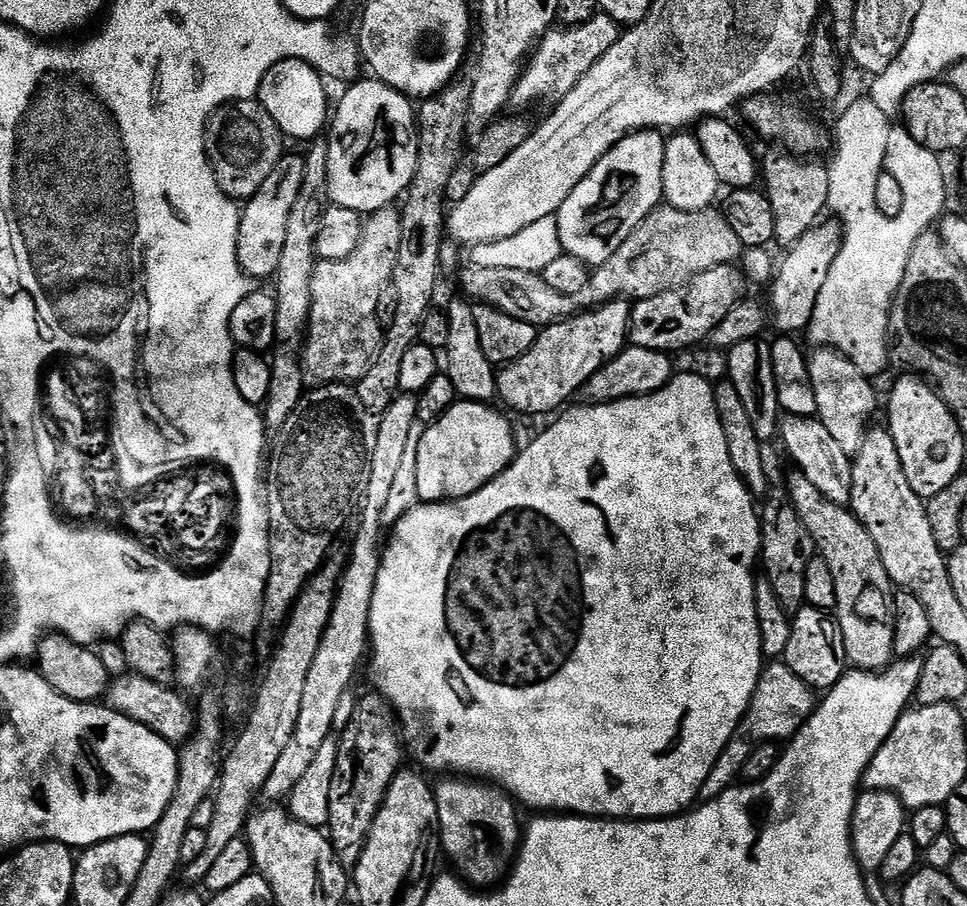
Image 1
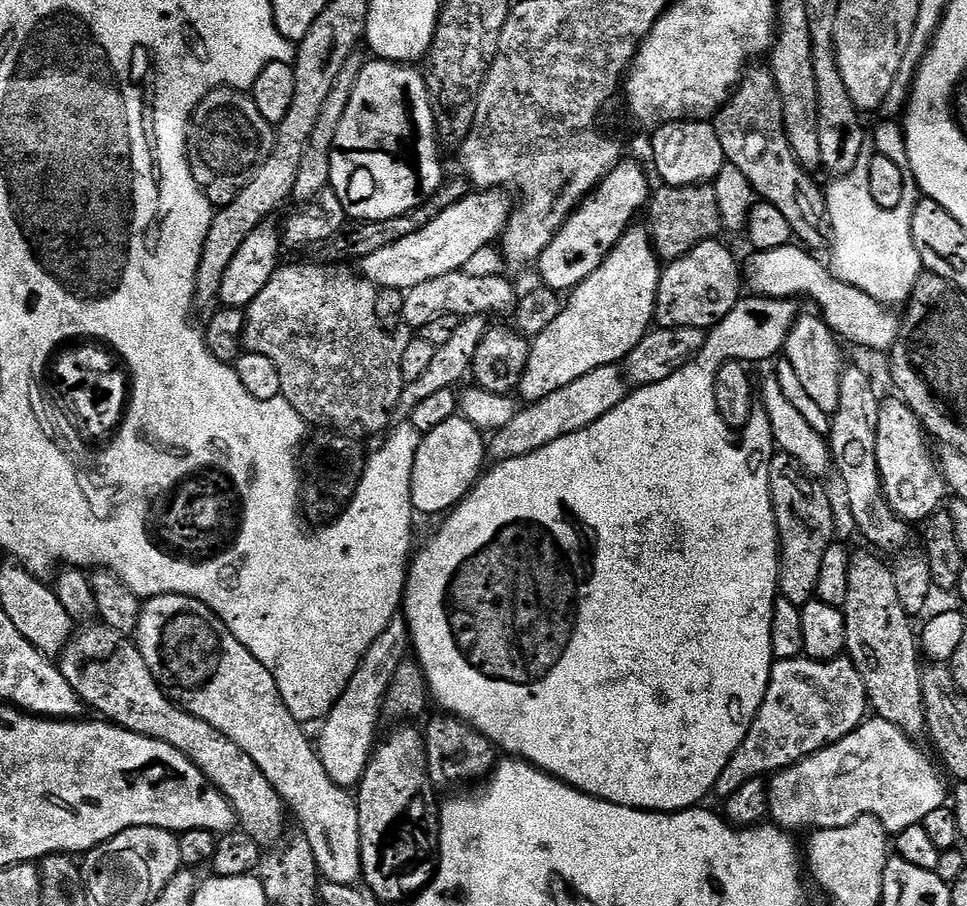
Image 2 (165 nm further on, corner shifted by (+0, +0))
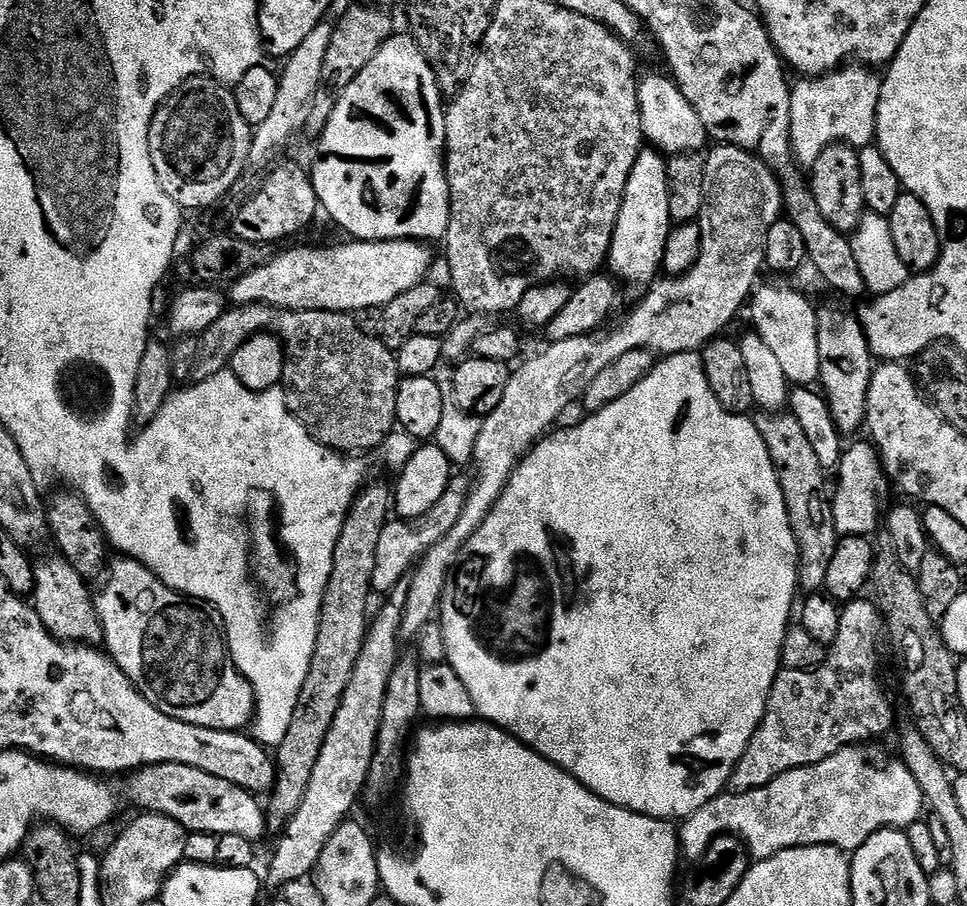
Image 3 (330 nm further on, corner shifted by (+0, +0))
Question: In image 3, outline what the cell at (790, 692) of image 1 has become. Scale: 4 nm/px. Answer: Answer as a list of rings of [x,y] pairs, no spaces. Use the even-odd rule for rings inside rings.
[[[864,599],[849,600],[841,607],[840,633],[828,648],[828,656],[822,666],[809,672],[781,667],[768,695],[768,705],[762,722],[750,738],[742,758],[728,780],[727,791],[731,795],[758,790],[790,770],[817,764],[838,754],[838,750],[863,745],[863,740],[876,740],[891,730],[892,700],[888,697],[887,690],[880,685],[880,636],[882,640],[886,625],[875,603],[871,599]]]

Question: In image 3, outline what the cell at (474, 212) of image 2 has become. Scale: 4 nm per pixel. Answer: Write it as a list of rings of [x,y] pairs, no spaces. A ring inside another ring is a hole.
[[[353,239],[352,244],[340,244],[337,248],[330,250],[326,248],[292,248],[289,252],[275,255],[268,261],[266,266],[262,266],[258,270],[254,270],[250,274],[241,276],[239,280],[231,285],[230,300],[233,305],[245,306],[248,304],[269,304],[271,308],[278,308],[285,312],[346,312],[349,314],[359,314],[364,308],[383,308],[385,304],[394,302],[394,298],[398,298],[398,294],[406,294],[406,290],[410,290],[414,286],[425,283],[428,270],[434,263],[434,257],[427,243],[419,240],[357,240]]]

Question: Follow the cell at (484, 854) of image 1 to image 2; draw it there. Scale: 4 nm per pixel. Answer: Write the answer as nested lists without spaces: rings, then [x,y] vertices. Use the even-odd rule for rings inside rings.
[[[436,714],[423,729],[424,749],[428,777],[433,788],[443,790],[451,784],[468,784],[471,780],[483,781],[498,763],[498,749],[471,724],[448,714]]]

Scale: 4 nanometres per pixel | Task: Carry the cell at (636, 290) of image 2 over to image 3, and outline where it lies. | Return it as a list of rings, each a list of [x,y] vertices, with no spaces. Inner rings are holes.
[[[648,146],[638,154],[634,170],[630,170],[630,178],[626,182],[622,210],[618,214],[614,238],[606,261],[607,267],[612,267],[611,275],[619,278],[625,285],[651,285],[661,275],[666,242],[673,227],[668,160],[665,153],[657,152],[655,148]]]

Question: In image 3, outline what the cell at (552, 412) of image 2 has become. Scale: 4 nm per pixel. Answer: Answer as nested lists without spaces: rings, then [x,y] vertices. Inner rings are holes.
[[[453,475],[448,484],[448,492],[438,498],[438,506],[434,506],[426,514],[422,514],[413,520],[401,520],[399,518],[389,519],[386,530],[382,530],[382,538],[378,538],[378,554],[374,566],[374,578],[372,579],[372,590],[376,594],[387,594],[398,586],[417,567],[419,561],[423,560],[429,552],[446,534],[450,534],[454,524],[462,515],[462,508],[466,506],[468,489],[470,487],[469,477]]]

